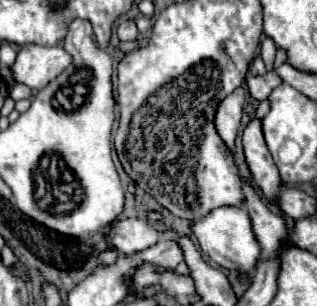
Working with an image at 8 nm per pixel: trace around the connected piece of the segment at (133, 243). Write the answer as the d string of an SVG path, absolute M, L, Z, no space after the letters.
M140 218L118 220L118 222L114 222L112 228L114 228L114 232L110 236L110 242L120 252L126 252L126 254L146 250L160 240L160 232L152 224L148 224L146 220L140 220Z

